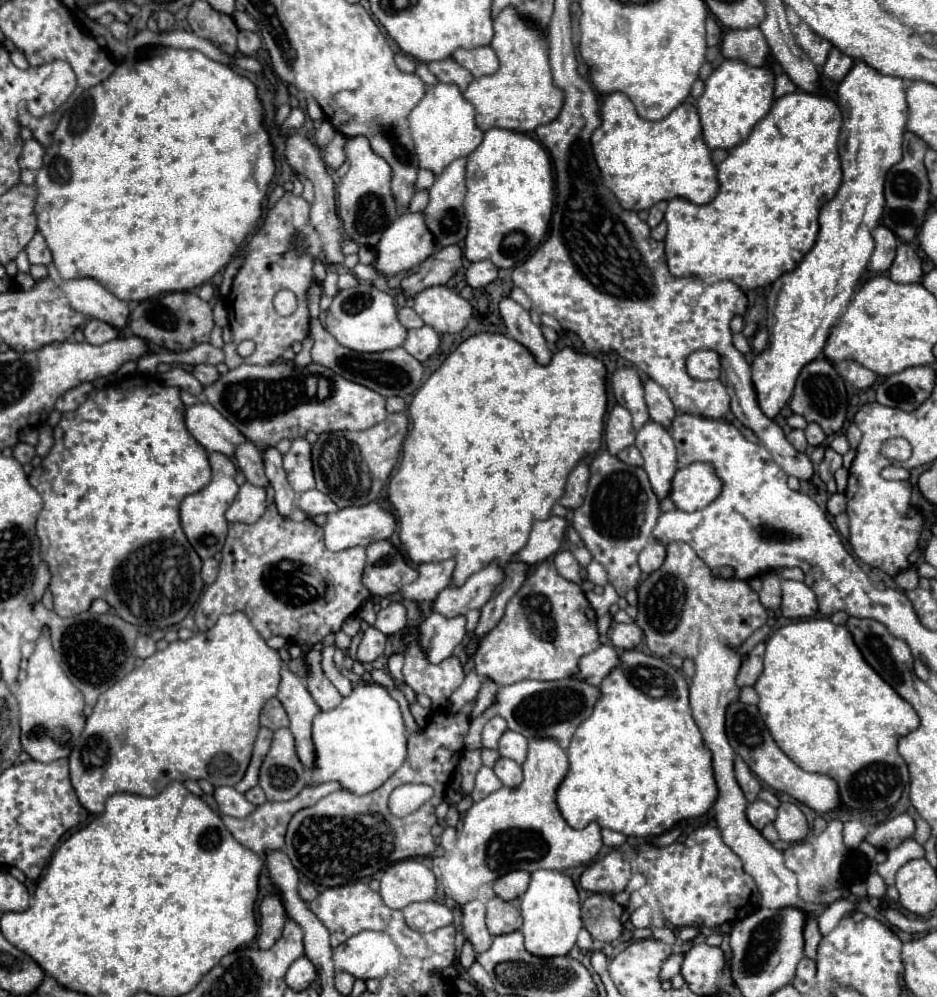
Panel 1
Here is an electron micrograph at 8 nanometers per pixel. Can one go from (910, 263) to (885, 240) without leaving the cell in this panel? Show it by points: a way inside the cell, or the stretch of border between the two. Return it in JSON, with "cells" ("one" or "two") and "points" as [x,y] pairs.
{"cells":"two","points":[[888,274],[889,269],[892,267],[892,262],[894,262],[895,260],[897,245],[899,244],[900,240]]}

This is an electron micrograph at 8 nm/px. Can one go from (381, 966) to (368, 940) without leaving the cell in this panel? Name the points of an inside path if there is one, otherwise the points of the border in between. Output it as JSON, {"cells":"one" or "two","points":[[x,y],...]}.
{"cells":"one","points":[[382,952]]}

